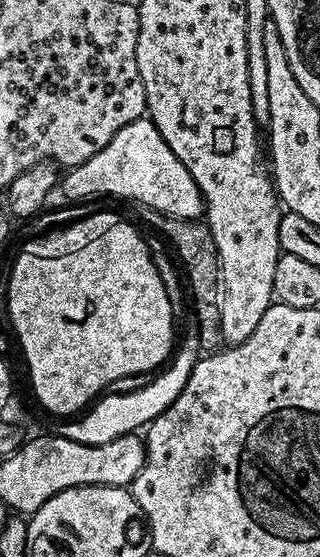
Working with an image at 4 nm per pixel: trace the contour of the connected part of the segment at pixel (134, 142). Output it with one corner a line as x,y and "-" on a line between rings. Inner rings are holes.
147,117
125,125
125,129
121,129
113,137
113,141
109,141
109,145
105,145
105,149
93,153
93,157
89,157
89,161
70,168
62,176
61,191
62,187
64,193
71,198
68,200
71,201
87,201
90,200
90,195
116,195
119,199
136,199
137,202
144,203
144,208
160,211
163,215
171,215
174,219
198,220
205,211
203,197
200,195
189,169
185,169
185,165
181,165
181,161
177,161
177,153
173,153
173,149
169,149
169,145
165,145
165,137
161,137
161,133
157,133
157,129

